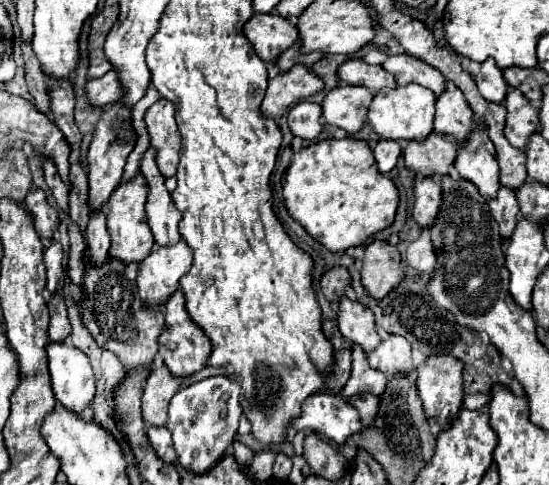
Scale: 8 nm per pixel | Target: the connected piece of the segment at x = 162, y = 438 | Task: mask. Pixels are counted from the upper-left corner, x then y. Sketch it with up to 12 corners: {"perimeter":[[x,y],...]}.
{"perimeter":[[148,427],[150,445],[158,457],[174,463],[170,429]]}

